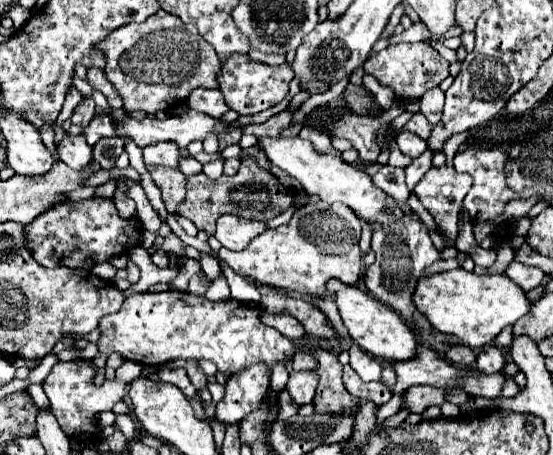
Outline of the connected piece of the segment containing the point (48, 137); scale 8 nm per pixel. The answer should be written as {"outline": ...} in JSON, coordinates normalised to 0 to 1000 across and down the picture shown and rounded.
{"outline":[[[78,275],[74,281],[71,281],[71,292],[78,314],[81,316],[83,325],[87,325],[96,347],[105,352],[105,336],[101,334],[101,321],[98,316],[99,292],[96,281],[89,275]]]}

